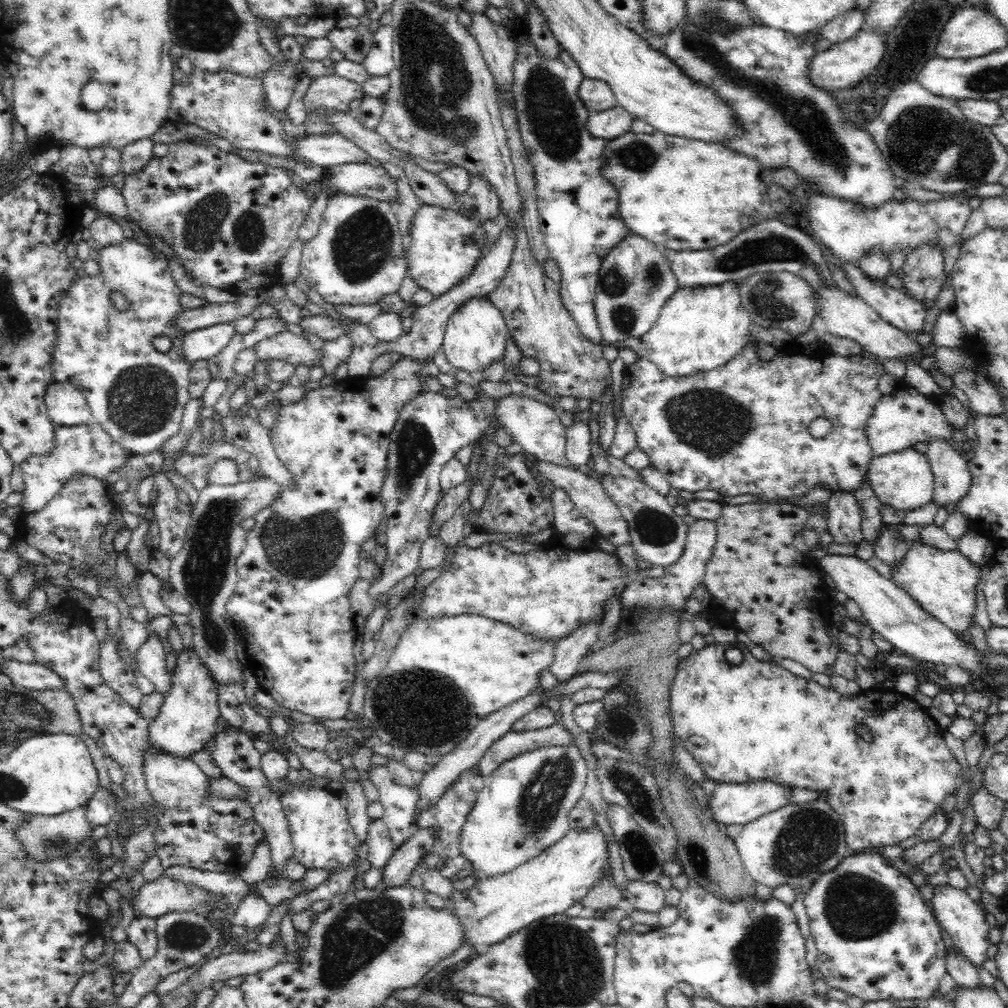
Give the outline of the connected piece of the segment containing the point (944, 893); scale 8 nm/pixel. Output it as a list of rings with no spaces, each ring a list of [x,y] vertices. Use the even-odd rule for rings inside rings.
[[[948,884],[936,886],[933,892],[927,892],[926,902],[931,898],[932,915],[938,921],[942,933],[950,940],[954,947],[959,949],[974,965],[982,965],[988,958],[987,950],[990,945],[988,939],[988,925],[986,925],[986,911],[976,905],[965,892],[958,888],[953,888]]]

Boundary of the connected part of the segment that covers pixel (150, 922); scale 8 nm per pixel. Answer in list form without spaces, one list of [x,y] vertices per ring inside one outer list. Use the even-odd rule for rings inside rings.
[[[148,916],[135,917],[128,926],[127,942],[136,947],[141,963],[153,960],[157,956],[158,934],[156,932],[157,918]]]

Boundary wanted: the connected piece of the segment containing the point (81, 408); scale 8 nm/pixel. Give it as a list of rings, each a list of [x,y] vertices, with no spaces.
[[[52,381],[44,390],[46,413],[55,428],[92,421],[91,411],[76,385]]]

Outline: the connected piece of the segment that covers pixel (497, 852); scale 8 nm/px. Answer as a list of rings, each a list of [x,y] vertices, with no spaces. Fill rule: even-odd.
[[[548,746],[508,759],[485,776],[484,786],[460,827],[459,854],[472,866],[476,883],[512,873],[543,850],[558,842],[569,829],[568,811],[582,797],[586,782],[586,762],[576,746]]]

